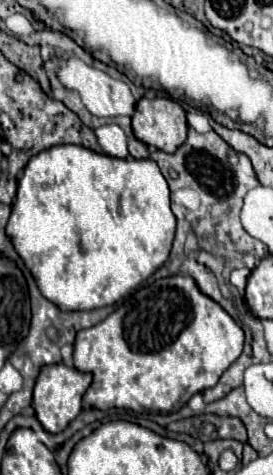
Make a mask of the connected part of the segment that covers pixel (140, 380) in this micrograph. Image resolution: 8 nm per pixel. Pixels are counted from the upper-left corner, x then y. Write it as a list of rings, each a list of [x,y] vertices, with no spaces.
[[[177,274],[137,288],[105,320],[79,330],[73,360],[75,368],[93,374],[93,382],[83,396],[85,404],[99,410],[129,408],[135,412],[171,412],[183,406],[193,394],[215,386],[219,376],[239,358],[243,342],[245,334],[241,326],[213,298],[203,294],[191,276]]]

